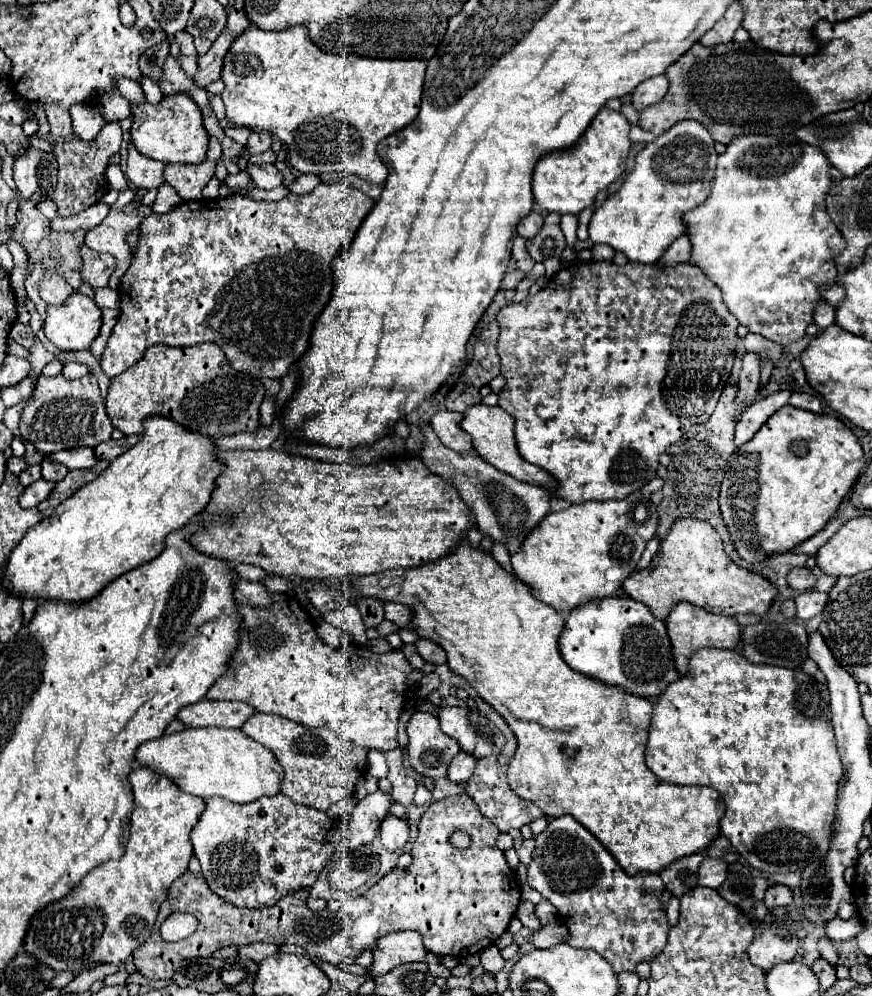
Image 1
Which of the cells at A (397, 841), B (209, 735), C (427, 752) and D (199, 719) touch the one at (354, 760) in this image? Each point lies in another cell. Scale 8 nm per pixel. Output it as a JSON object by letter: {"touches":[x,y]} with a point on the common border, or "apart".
{"A":"apart","B":{"touches":[271,753]},"C":"apart","D":{"touches":[247,719]}}

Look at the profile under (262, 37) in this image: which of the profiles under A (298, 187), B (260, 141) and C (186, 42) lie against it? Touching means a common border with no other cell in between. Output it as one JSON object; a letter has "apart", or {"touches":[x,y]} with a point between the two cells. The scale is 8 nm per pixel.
{"A":{"touches":[310,173]},"B":{"touches":[264,131]},"C":"apart"}

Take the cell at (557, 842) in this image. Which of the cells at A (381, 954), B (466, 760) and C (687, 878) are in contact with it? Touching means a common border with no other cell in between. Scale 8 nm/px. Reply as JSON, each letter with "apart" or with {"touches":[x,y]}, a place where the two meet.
{"A":"apart","B":"apart","C":{"touches":[661,879]}}

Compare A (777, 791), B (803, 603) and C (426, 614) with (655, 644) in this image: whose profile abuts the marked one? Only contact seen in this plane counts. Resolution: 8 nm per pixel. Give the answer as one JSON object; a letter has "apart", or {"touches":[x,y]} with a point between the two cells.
{"A":{"touches":[666,687]},"B":"apart","C":{"touches":[591,676]}}

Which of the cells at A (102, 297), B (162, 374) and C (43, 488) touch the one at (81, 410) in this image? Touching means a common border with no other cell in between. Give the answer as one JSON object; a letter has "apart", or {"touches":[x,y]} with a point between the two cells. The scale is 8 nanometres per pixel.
{"A":"apart","B":{"touches":[107,414]},"C":"apart"}

